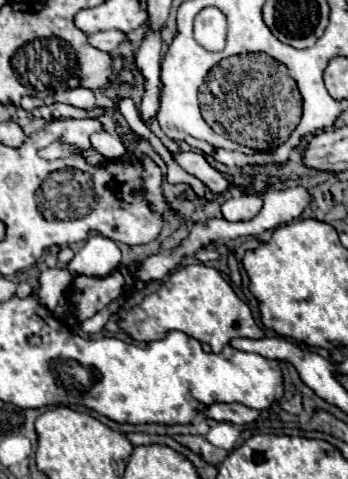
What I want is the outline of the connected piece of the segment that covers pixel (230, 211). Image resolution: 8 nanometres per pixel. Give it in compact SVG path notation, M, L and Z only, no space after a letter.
M235 194L221 206L225 220L251 220L261 210L261 196L257 194Z

